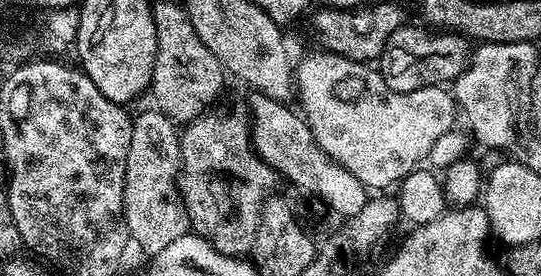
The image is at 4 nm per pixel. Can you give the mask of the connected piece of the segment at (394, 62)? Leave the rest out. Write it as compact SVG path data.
M408 24L393 32L393 36L389 36L389 44L385 44L377 59L378 72L385 84L393 88L393 92L413 92L426 86L454 83L471 61L473 50L464 35L456 32L432 32L419 26Z

